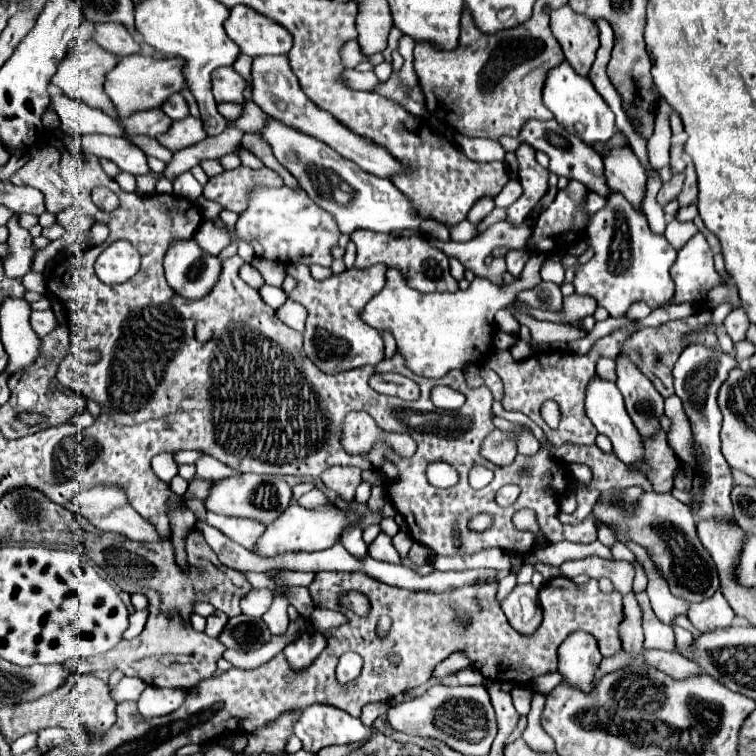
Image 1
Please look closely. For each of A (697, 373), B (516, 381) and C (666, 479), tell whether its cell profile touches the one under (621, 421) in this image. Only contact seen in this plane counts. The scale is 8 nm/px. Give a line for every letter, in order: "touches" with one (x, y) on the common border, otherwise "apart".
A: apart
B: touches (584, 406)
C: touches (644, 457)

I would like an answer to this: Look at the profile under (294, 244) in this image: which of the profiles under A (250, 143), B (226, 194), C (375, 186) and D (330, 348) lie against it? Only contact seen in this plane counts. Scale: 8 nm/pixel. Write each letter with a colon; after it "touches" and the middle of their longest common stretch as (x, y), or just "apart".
A: touches (292, 187)
B: touches (257, 187)
C: touches (322, 209)
D: touches (298, 263)

